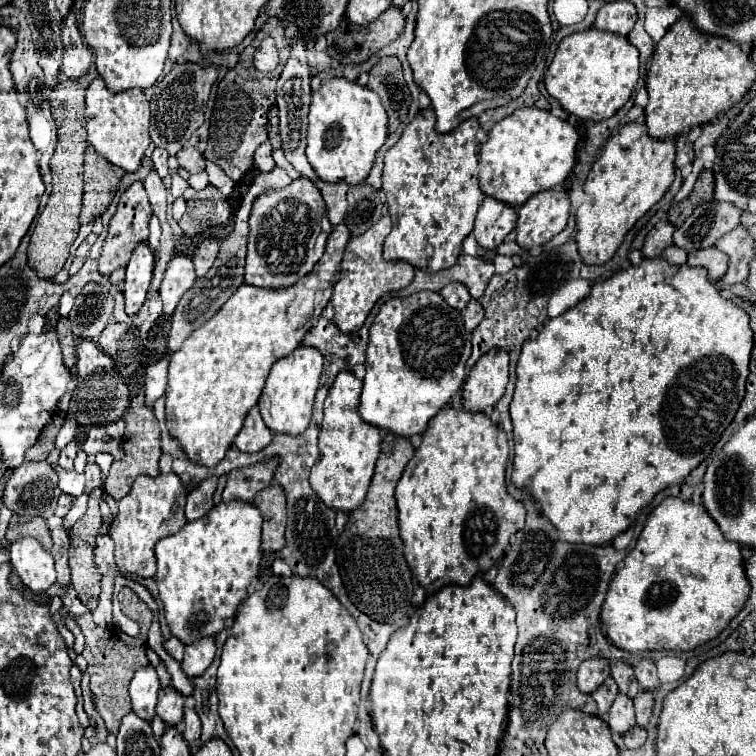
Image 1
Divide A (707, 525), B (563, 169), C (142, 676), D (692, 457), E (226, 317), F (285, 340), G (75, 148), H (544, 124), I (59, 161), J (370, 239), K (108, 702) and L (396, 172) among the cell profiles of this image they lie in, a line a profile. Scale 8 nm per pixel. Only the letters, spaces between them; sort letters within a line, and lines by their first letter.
A
B H
C
D
E F
G I
J
K
L

